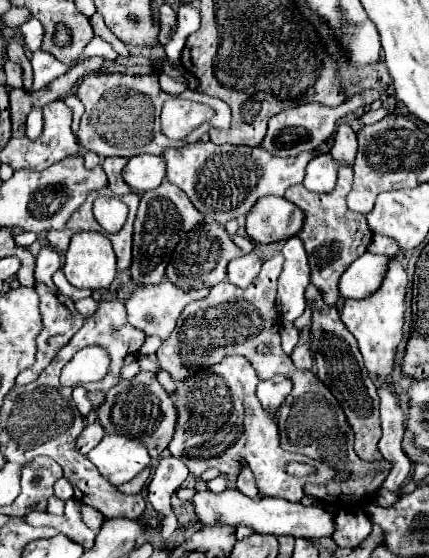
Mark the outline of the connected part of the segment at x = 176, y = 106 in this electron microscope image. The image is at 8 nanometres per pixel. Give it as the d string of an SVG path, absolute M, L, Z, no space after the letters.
M171 98L169 102L165 102L161 112L161 130L169 138L179 140L187 136L193 128L197 128L201 122L209 120L211 116L213 116L213 110L205 104Z

